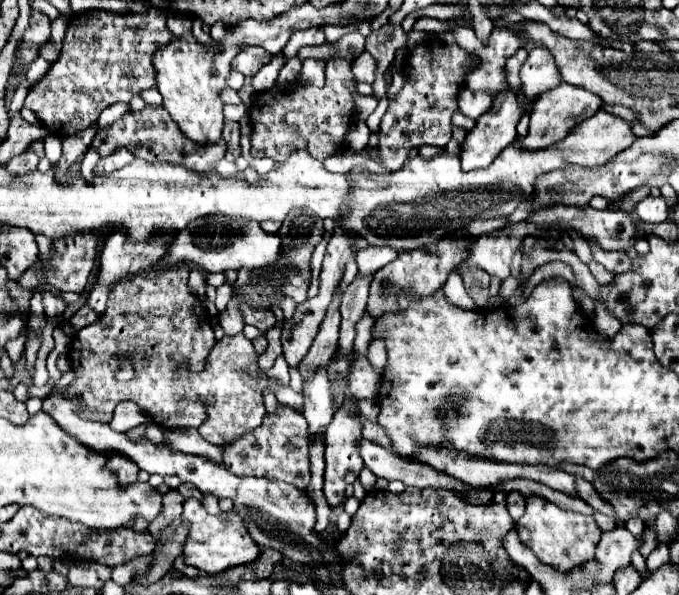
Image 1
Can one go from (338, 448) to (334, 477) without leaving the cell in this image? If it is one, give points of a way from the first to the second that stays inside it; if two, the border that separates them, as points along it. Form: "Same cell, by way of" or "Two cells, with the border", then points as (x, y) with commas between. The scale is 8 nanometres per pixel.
Same cell, by way of (330, 468)

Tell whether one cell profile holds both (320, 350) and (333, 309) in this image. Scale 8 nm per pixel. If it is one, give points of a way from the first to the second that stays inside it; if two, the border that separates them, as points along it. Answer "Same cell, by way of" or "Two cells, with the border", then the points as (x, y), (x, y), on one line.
Same cell, by way of (329, 330)

